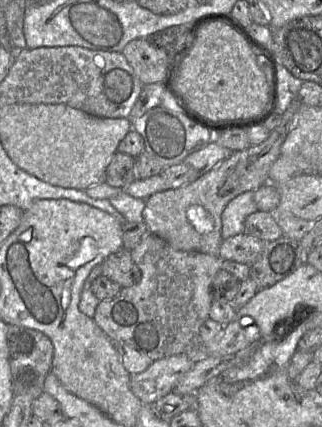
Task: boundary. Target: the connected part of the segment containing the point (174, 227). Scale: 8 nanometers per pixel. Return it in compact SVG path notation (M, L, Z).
M298 91L297 98L282 114L280 124L270 132L265 141L246 150L234 151L229 158L190 184L157 192L146 199L143 222L148 230L177 250L202 252L218 257L223 241L222 213L226 205L239 194L256 191L269 183L270 168L280 156L281 147L294 124L294 116L301 104L303 103Z

